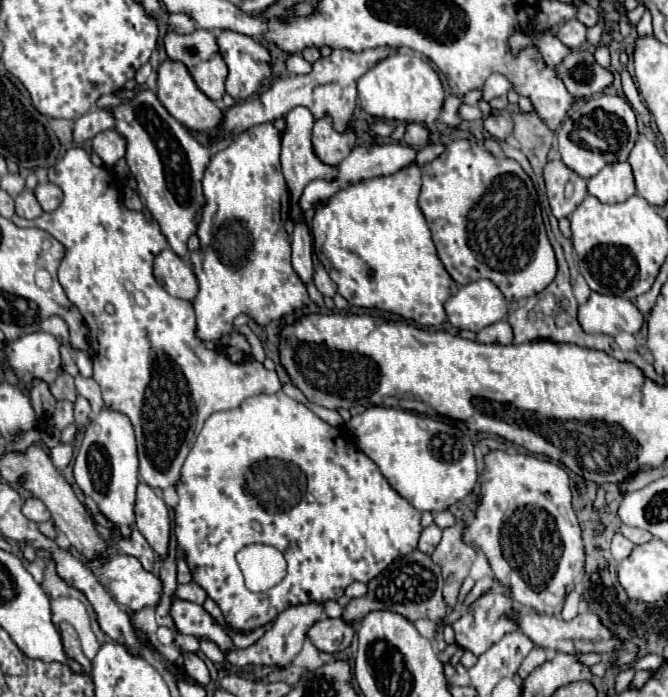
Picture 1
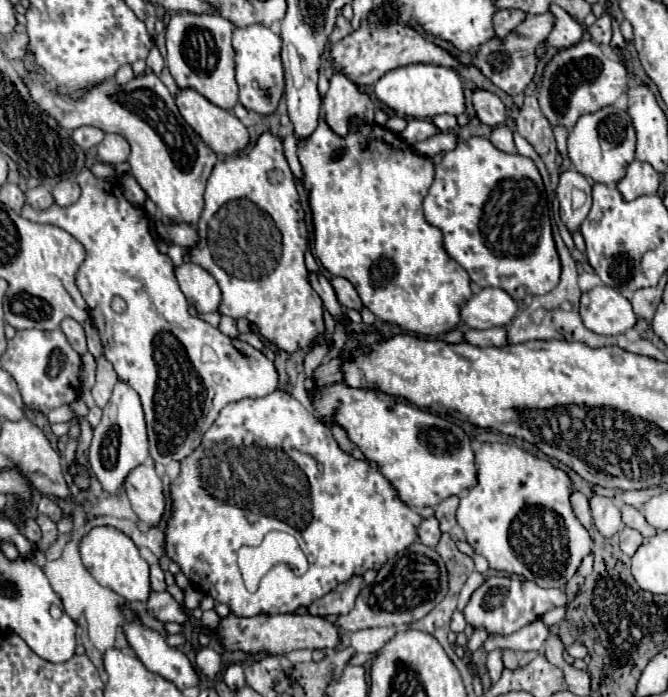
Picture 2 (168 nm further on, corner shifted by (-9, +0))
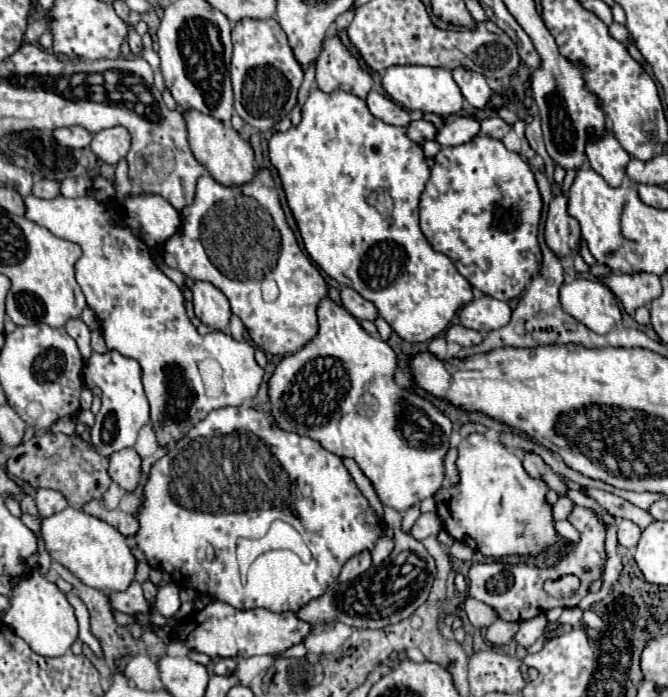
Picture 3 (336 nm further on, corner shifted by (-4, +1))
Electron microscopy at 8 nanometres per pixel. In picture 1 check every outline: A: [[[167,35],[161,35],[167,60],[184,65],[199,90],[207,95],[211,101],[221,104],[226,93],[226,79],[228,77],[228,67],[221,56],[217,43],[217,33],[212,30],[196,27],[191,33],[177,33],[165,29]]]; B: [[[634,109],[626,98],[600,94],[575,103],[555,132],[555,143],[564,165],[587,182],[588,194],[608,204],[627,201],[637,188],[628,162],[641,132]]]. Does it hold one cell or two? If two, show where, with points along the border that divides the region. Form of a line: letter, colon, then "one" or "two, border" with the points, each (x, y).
A: one
B: two, border (627, 161), (615, 161), (605, 164), (586, 180)

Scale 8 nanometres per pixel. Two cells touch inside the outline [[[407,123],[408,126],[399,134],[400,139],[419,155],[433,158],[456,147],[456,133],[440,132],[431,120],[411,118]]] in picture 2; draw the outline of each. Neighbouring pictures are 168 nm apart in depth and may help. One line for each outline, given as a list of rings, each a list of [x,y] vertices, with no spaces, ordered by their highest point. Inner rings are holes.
[[[411,118],[407,120],[407,123],[408,126],[405,127],[399,136],[402,141],[410,146],[418,142],[427,141],[429,137],[433,137],[440,132],[431,120]]]
[[[438,132],[433,137],[429,137],[427,141],[415,143],[412,150],[419,155],[433,158],[454,149],[458,142],[457,139],[454,132]]]

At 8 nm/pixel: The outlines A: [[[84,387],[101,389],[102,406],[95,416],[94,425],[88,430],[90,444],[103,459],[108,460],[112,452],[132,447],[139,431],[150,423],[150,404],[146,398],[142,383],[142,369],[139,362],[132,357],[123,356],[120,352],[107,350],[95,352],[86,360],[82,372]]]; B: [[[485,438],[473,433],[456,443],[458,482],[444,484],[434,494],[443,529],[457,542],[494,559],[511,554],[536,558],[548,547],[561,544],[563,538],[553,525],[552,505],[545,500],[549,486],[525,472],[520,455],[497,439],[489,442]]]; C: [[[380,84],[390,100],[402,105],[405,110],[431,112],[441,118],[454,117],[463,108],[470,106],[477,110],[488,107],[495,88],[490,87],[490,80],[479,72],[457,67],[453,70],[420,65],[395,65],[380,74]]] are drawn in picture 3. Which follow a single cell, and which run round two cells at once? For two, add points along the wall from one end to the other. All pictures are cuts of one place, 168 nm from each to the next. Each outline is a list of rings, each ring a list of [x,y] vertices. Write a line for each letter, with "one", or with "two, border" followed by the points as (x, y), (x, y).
A: one
B: one
C: two, border (452, 70), (452, 79), (462, 93), (467, 105)

